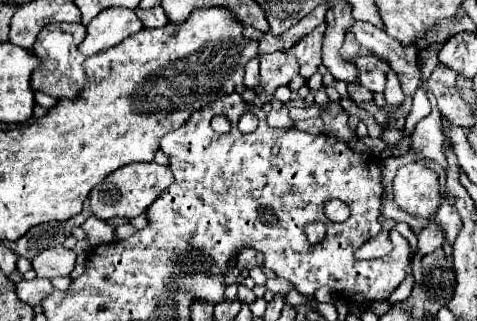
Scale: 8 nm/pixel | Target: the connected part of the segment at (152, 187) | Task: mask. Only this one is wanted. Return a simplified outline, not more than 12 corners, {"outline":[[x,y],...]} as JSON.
{"outline":[[129,164],[91,194],[97,218],[135,218],[173,184],[161,164]]}

